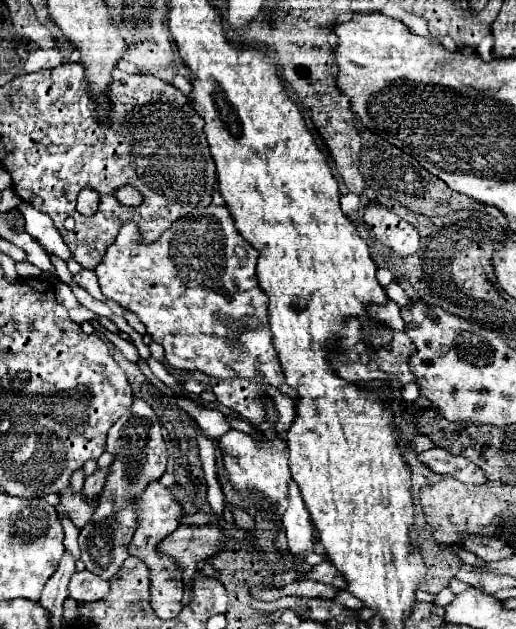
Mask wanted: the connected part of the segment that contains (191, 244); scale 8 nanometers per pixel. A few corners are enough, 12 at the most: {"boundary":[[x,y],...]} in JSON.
{"boundary":[[208,205],[96,275],[170,367],[278,387],[258,251]]}

